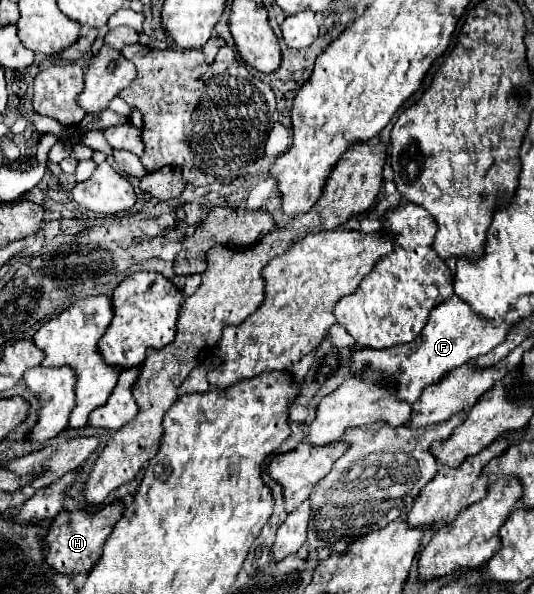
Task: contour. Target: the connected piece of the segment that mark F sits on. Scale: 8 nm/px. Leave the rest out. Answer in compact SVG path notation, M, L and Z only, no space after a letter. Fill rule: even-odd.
M453 295L449 301L437 305L431 311L429 323L425 325L425 329L421 331L421 335L415 339L413 345L405 343L389 349L355 347L351 351L349 369L359 379L385 383L385 387L395 389L397 399L405 403L415 403L427 385L439 383L453 369L471 363L479 355L485 355L501 341L505 341L509 329L511 327L505 323L495 327L493 323L485 323L483 319L477 319L477 315L471 313L469 305Z

